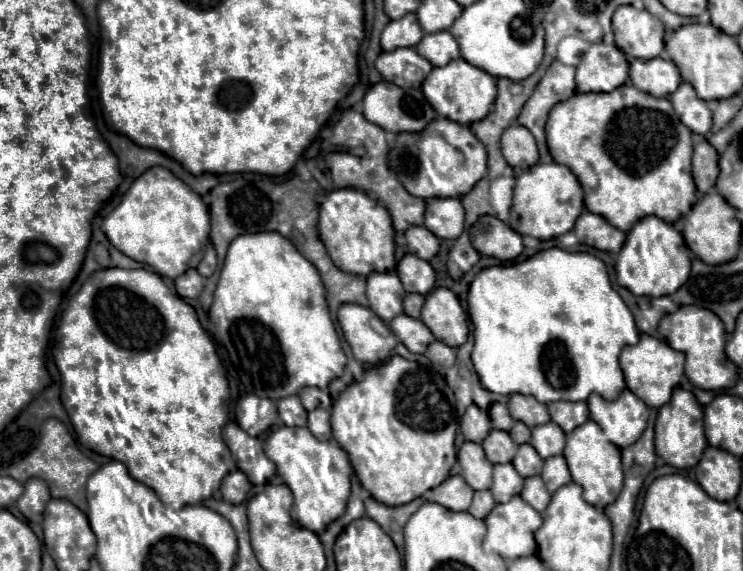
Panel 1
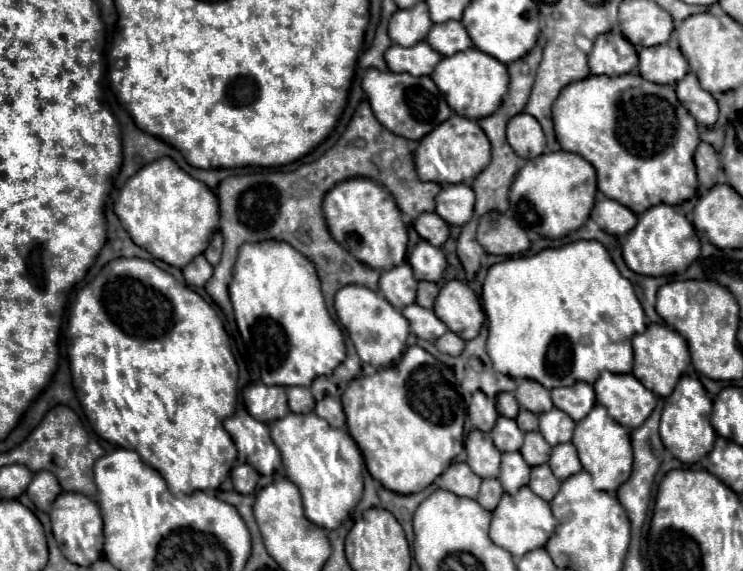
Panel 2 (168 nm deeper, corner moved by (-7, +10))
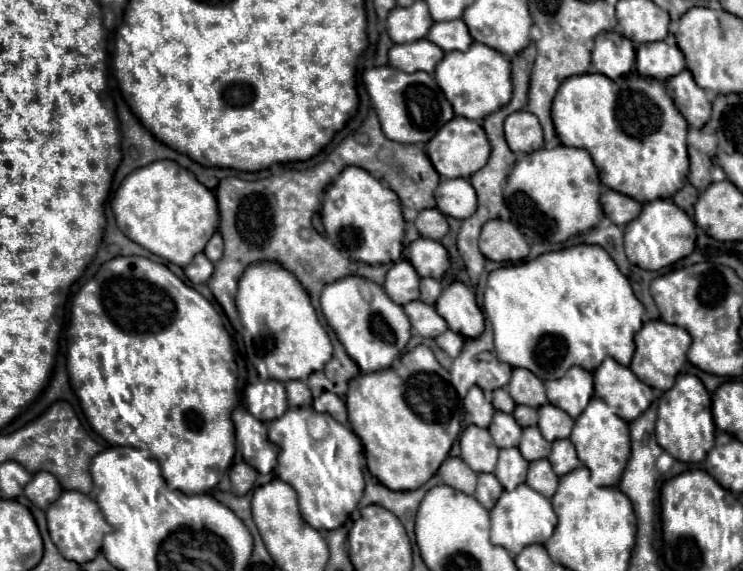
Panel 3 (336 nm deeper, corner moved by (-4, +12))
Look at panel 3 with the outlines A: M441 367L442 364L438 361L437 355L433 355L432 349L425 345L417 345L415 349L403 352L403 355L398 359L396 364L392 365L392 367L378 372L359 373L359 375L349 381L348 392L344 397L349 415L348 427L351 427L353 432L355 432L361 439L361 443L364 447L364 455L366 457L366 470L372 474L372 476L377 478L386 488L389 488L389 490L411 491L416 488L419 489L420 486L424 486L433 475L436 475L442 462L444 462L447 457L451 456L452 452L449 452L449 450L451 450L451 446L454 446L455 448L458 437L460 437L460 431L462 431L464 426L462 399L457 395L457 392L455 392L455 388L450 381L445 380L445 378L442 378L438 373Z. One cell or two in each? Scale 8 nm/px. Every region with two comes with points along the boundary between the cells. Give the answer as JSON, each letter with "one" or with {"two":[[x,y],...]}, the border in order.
{"A":"one"}

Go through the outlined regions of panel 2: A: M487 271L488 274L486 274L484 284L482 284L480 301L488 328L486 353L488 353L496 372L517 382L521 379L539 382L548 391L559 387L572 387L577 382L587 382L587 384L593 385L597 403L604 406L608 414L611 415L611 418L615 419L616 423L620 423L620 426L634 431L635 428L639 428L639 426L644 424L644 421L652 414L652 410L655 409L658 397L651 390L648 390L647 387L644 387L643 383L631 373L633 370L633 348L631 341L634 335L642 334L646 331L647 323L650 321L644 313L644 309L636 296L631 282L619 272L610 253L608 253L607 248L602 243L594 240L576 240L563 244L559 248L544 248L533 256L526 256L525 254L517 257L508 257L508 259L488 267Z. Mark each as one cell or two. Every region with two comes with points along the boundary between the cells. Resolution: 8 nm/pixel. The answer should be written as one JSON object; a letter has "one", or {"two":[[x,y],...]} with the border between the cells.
{"A":{"two":[[631,373],[614,373],[610,370],[605,370],[594,381],[593,385]]}}

